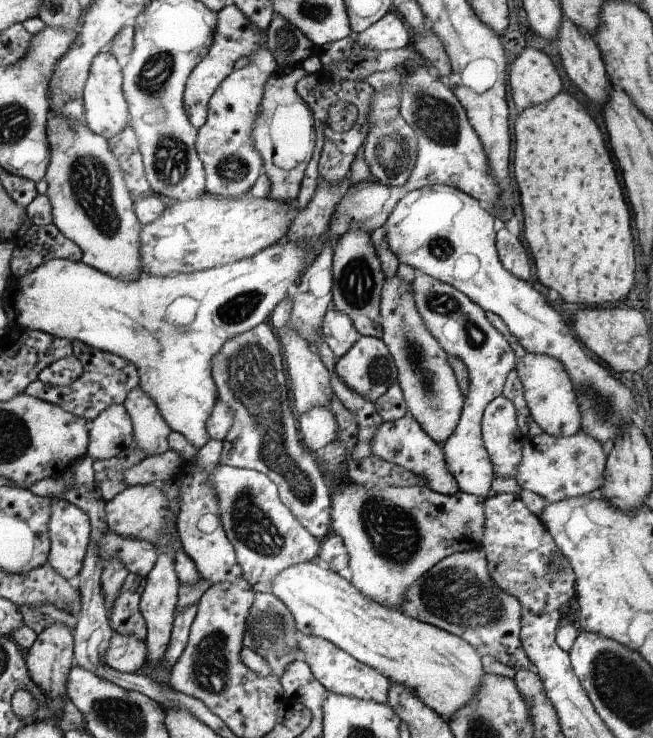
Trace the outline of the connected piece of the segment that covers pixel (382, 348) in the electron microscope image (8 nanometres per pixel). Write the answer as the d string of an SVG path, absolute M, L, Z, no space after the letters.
M361 335L355 346L342 358L337 359L335 371L350 390L356 391L374 404L390 386L397 382L398 377L398 368L387 343L383 339L368 335Z

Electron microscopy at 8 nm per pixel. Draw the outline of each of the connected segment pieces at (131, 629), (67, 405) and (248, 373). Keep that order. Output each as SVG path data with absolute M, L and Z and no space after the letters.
M129 572L109 614L114 632L146 640L147 621L139 607L146 586L147 577Z
M82 342L72 344L74 356L83 363L83 374L79 380L65 387L57 387L36 379L24 389L23 393L63 407L65 411L82 417L87 422L93 422L103 410L115 404L123 404L131 390L139 385L138 367L119 355L89 347Z
M260 323L254 329L232 338L214 356L212 378L218 390L218 400L232 407L235 418L231 430L223 440L223 452L219 460L222 465L230 465L241 469L254 469L267 474L279 489L279 497L294 512L294 515L311 531L316 538L325 539L332 533L331 501L332 494L321 468L318 468L314 456L308 452L305 444L298 438L296 418L290 410L288 402L288 380L282 368L280 344L268 323Z

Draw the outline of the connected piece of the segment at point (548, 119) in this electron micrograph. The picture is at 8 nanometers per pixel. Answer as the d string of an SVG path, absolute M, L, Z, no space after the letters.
M560 91L548 102L522 110L516 121L516 184L524 208L524 238L536 254L536 276L540 286L554 289L567 304L602 307L622 300L634 286L636 246L632 236L630 208L618 184L616 168L604 136L584 106Z

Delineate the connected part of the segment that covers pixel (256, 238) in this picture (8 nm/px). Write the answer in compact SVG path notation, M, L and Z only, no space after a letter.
M205 192L202 197L187 201L168 202L165 211L150 224L144 225L141 234L141 261L143 270L156 277L174 273L195 273L221 267L236 260L250 258L284 239L298 216L298 202L270 197L252 197L248 192L239 197L221 197Z

